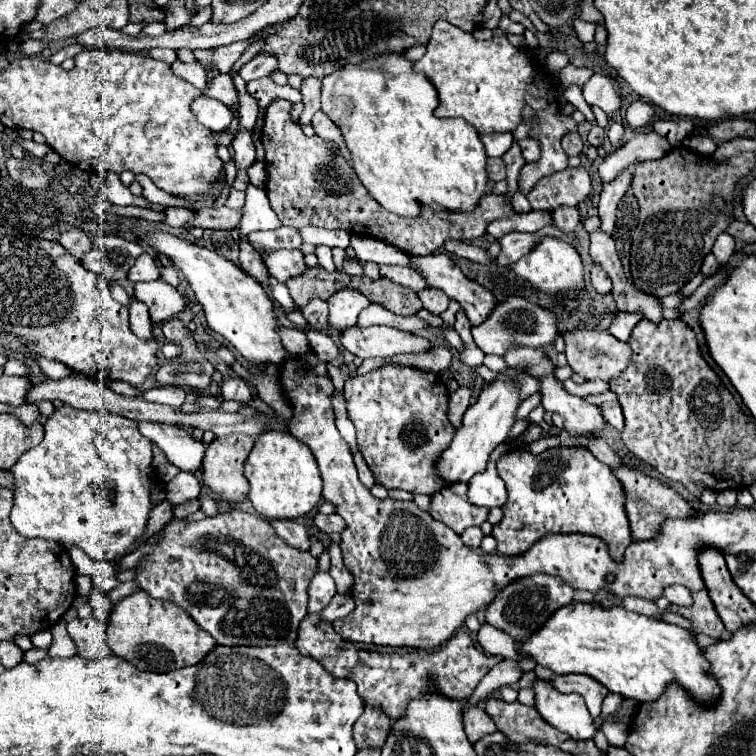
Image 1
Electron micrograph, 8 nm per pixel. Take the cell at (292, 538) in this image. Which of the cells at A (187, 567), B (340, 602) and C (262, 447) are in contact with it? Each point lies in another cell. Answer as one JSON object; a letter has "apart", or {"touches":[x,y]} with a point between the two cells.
{"A":{"touches":[283,539]},"B":"apart","C":{"touches":[286,519]}}

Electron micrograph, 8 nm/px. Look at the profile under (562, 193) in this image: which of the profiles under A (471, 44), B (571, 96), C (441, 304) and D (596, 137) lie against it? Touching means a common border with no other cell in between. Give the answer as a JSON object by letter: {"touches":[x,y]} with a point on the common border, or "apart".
{"A":{"touches":[545,177]},"B":"apart","C":"apart","D":"apart"}

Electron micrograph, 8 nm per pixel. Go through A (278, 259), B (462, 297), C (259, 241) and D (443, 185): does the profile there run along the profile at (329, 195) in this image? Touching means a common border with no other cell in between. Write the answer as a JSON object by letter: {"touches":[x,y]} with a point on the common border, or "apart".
{"A":"apart","B":{"touches":[426,255]},"C":{"touches":[291,226]},"D":{"touches":[422,207]}}

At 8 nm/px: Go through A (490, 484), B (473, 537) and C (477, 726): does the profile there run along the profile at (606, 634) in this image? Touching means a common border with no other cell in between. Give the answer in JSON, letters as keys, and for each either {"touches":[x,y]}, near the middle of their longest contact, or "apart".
{"A":"apart","B":"apart","C":"apart"}

